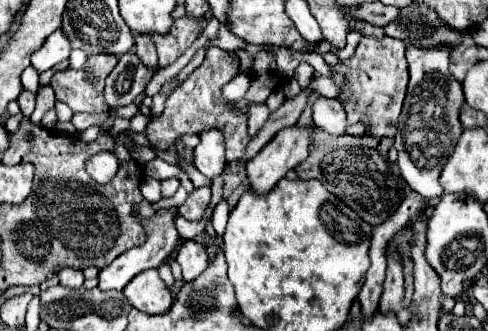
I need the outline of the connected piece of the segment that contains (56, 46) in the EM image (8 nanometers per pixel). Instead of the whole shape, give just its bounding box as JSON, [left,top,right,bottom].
[31,29,71,73]

